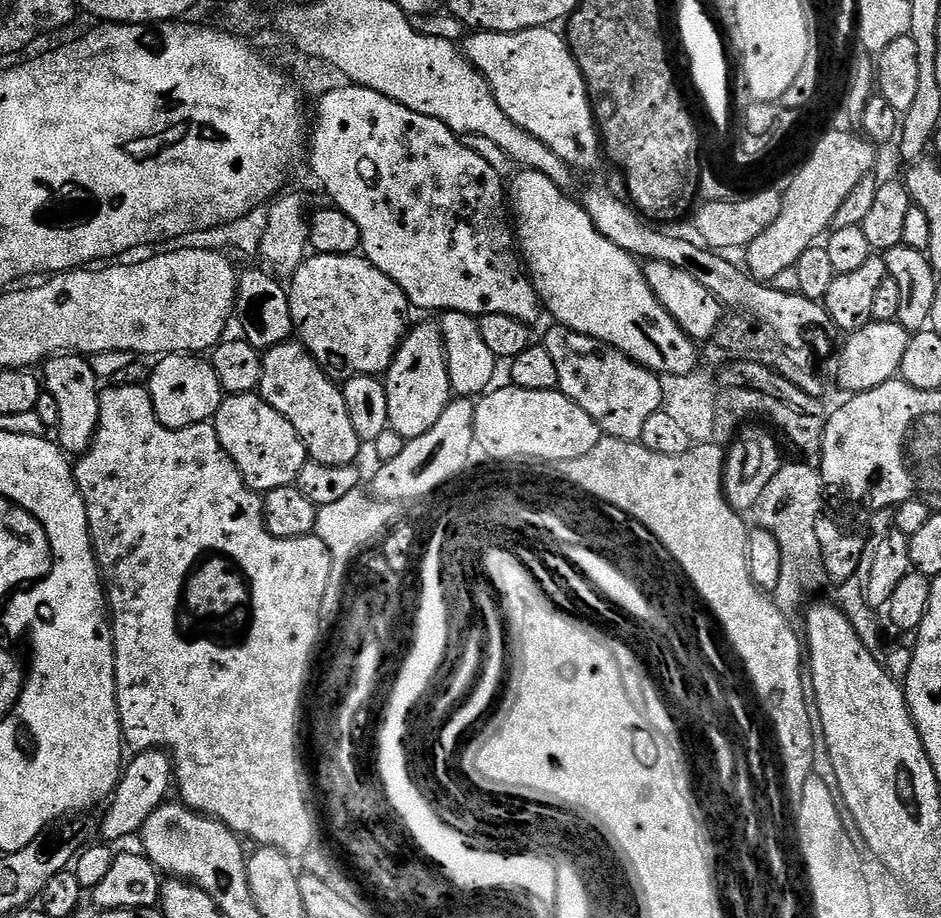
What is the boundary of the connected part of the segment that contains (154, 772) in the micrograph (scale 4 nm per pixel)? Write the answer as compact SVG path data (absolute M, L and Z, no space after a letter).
M153 750L135 753L125 763L120 773L116 791L112 793L110 803L107 805L108 813L105 814L104 821L99 821L99 835L108 842L124 840L127 836L135 837L144 827L146 818L150 818L150 814L154 814L154 810L158 810L160 805L169 799L168 791L173 791L173 788L174 769L172 757L167 751Z

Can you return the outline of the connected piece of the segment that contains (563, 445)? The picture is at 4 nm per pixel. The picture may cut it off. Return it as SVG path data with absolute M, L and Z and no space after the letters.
M515 386L497 387L475 401L475 447L494 462L512 462L514 458L533 456L536 460L573 460L582 458L602 439L599 426L563 392L531 392Z

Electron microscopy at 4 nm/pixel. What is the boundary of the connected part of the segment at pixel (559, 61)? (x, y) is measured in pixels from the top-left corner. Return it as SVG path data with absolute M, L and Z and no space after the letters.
M551 27L527 28L521 32L482 32L473 31L463 41L462 48L468 60L488 79L490 90L502 106L506 118L522 130L526 130L539 140L545 149L549 148L558 159L572 168L592 172L602 160L602 141L592 115L592 104L588 101L588 88L580 73L578 62L568 48L568 41Z

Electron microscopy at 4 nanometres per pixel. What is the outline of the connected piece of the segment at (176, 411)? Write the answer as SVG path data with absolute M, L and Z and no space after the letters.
M196 354L159 357L151 369L146 387L156 421L164 428L189 428L195 424L209 423L226 395L211 363Z

